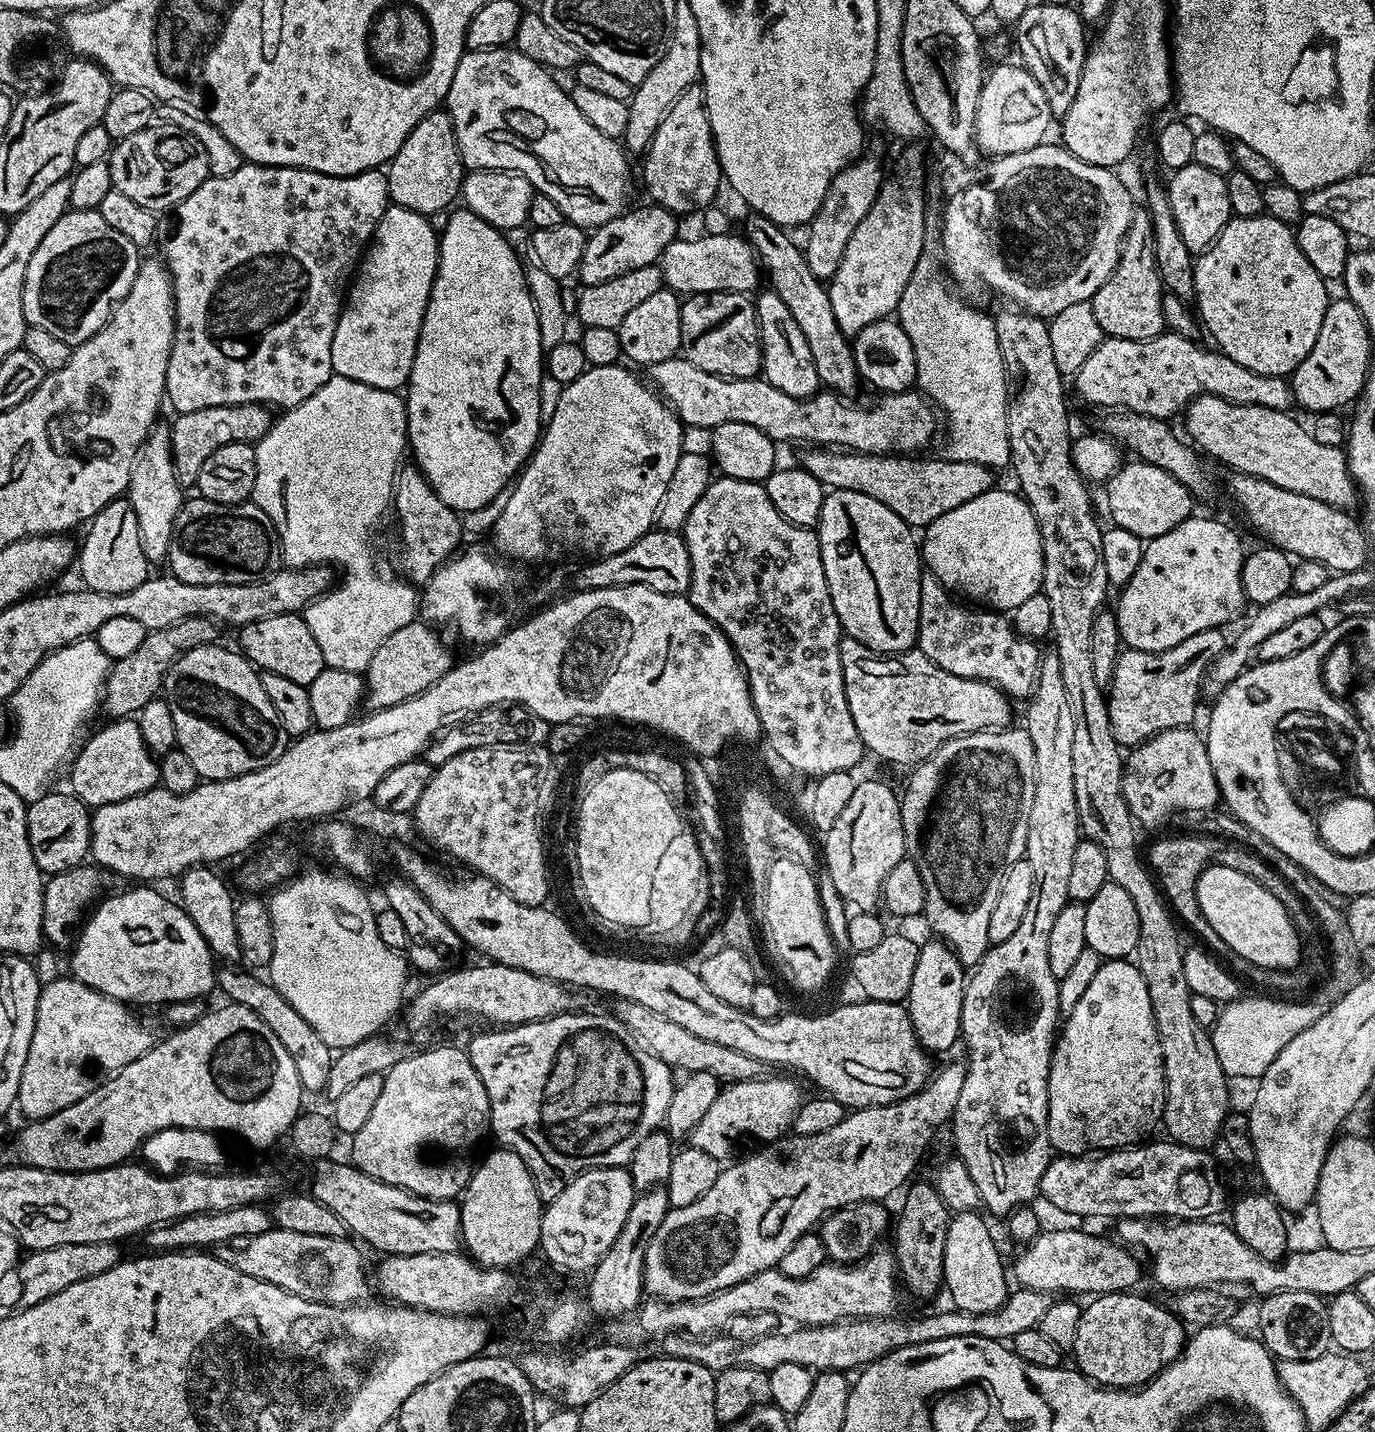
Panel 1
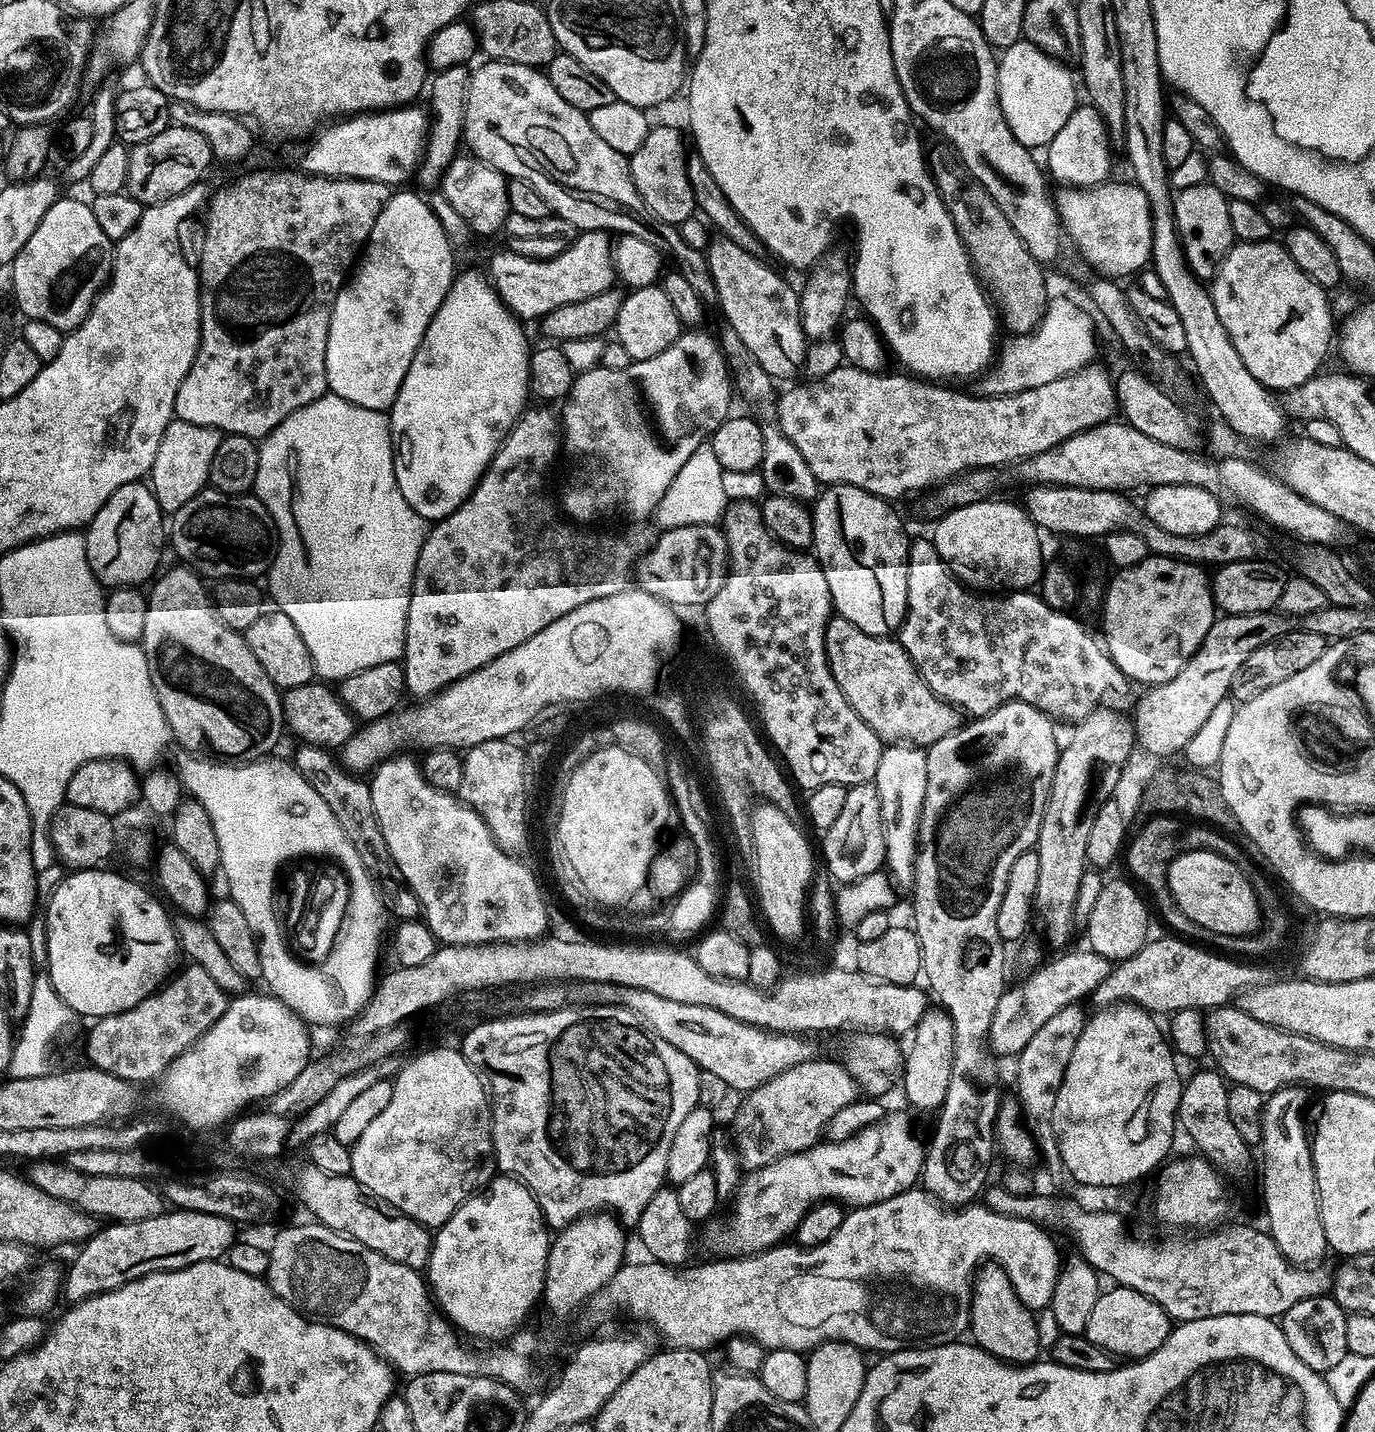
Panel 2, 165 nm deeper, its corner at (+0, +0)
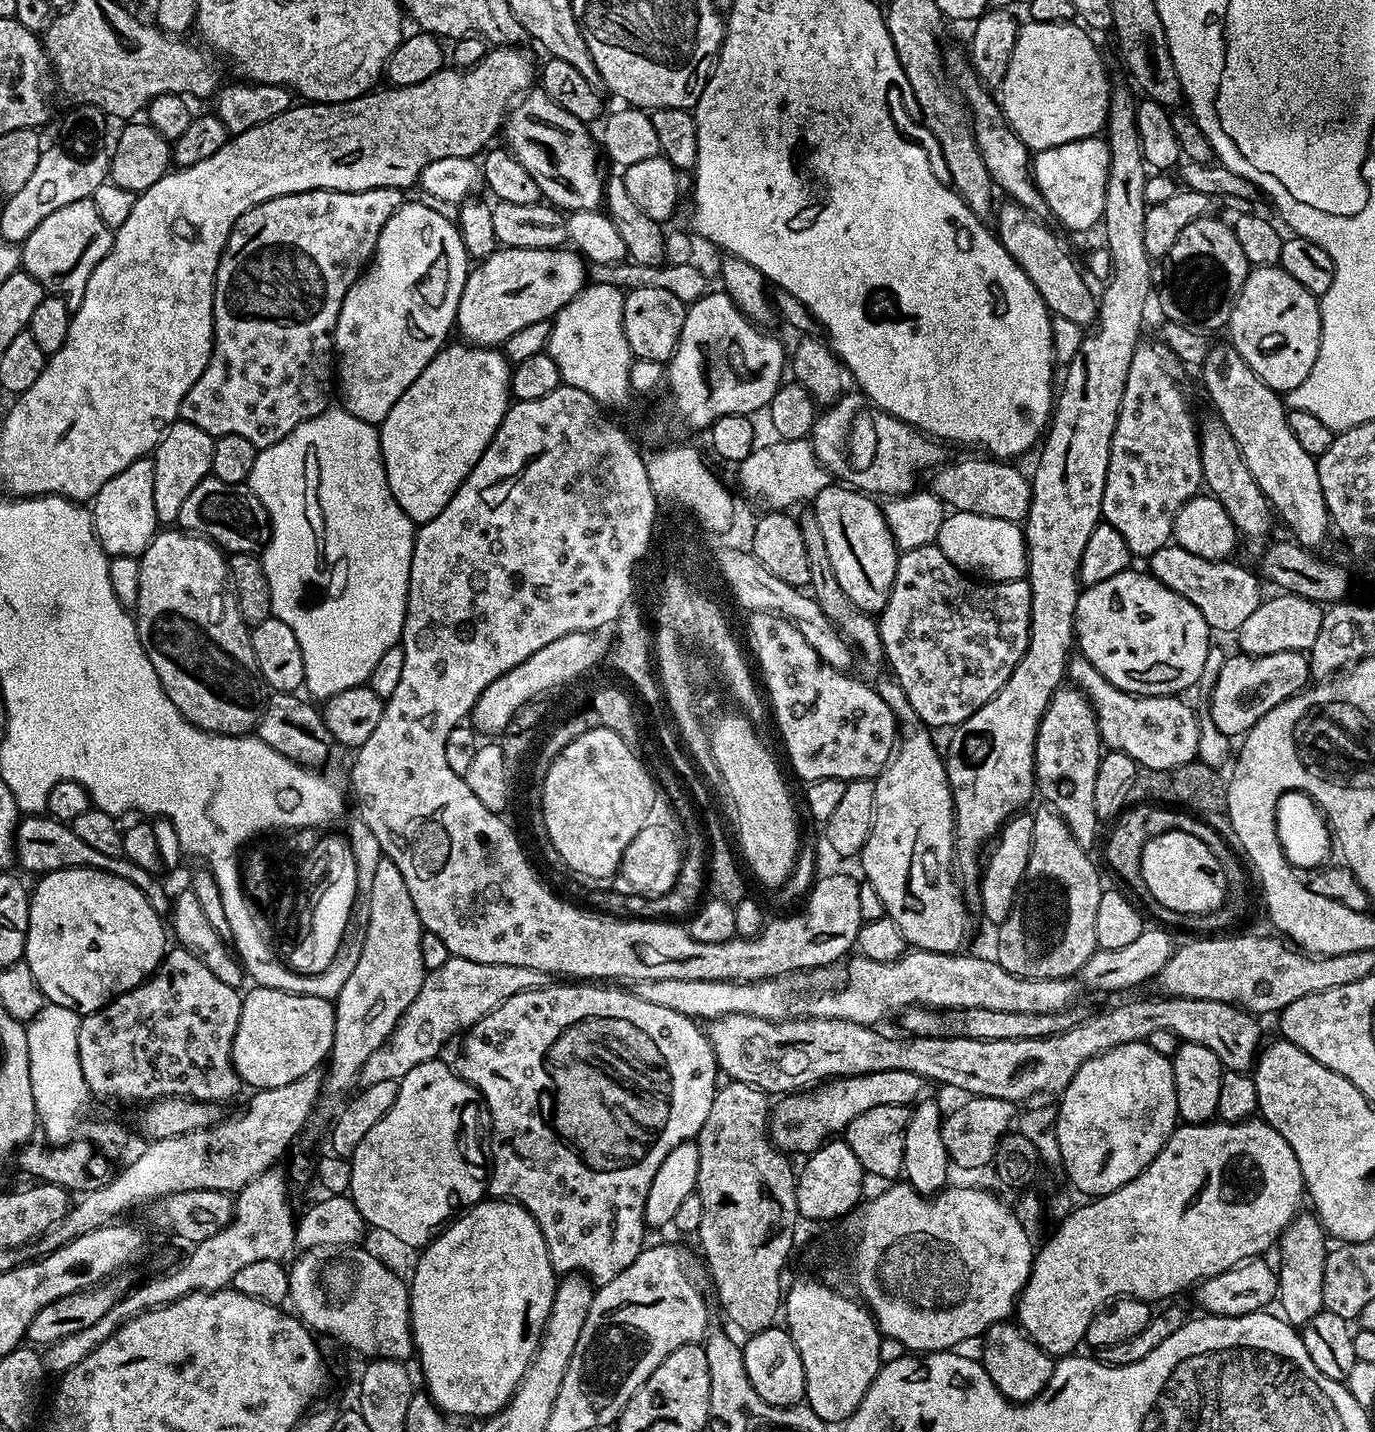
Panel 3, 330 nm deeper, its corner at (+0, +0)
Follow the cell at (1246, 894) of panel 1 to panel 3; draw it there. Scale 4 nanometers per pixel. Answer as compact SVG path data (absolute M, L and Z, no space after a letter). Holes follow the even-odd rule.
M1175 828L1152 836L1140 854L1140 880L1155 903L1170 911L1202 915L1222 908L1228 886L1219 862L1212 856L1206 842Z

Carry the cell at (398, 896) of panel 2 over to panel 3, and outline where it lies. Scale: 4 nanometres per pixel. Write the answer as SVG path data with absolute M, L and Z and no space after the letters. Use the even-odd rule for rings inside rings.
M272 692L265 699L260 722L254 732L262 742L266 742L266 746L278 750L278 754L316 770L321 767L319 764L327 762L328 755L331 754L332 748L334 749L334 741L326 730L321 709L315 703L312 705L307 702L312 703L303 695L294 692Z

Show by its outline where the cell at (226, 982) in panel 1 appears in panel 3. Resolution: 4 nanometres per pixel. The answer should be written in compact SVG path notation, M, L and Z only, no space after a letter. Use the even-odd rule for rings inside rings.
M28 814L17 823L14 833L14 860L17 865L21 864L28 872L43 874L56 872L59 868L97 868L103 872L109 872L115 876L121 876L123 880L129 880L142 894L148 896L150 906L154 910L164 914L170 908L170 896L164 893L162 885L156 881L153 873L142 870L142 866L134 866L134 862L124 859L123 855L107 856L98 850L93 850L78 834L74 834L71 823L56 820L47 814Z

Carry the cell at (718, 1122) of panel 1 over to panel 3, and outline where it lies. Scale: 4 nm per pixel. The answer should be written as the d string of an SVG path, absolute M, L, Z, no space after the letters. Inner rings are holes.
M878 1070L865 1076L833 1078L811 1090L784 1094L771 1105L768 1134L773 1144L785 1153L811 1154L829 1138L843 1133L858 1114L874 1110L874 1106L912 1106L925 1095L926 1081L910 1070Z

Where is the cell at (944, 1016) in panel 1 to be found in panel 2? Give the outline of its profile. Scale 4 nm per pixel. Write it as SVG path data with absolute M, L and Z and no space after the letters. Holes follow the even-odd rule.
M939 1006L929 1007L928 1011L922 1014L922 1018L918 1023L912 1027L910 1039L912 1039L912 1041L909 1042L908 1048L906 1044L906 1051L902 1056L902 1084L904 1080L904 1096L916 1108L932 1108L932 1110L939 1109L940 1103L946 1098L946 1086L950 1082L950 1070L952 1069L952 1055L954 1054L954 1026L952 1025L952 1020L948 1017L947 1012L945 1012L943 1008Z

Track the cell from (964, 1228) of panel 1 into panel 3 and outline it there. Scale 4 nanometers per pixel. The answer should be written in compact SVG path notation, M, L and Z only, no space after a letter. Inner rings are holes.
M1012 1322L991 1324L982 1337L982 1343L984 1349L978 1353L978 1359L984 1365L986 1374L990 1374L990 1382L996 1384L996 1389L1007 1400L1024 1404L1027 1400L1033 1400L1046 1386L1054 1367L1053 1357L1042 1351L1023 1328Z

